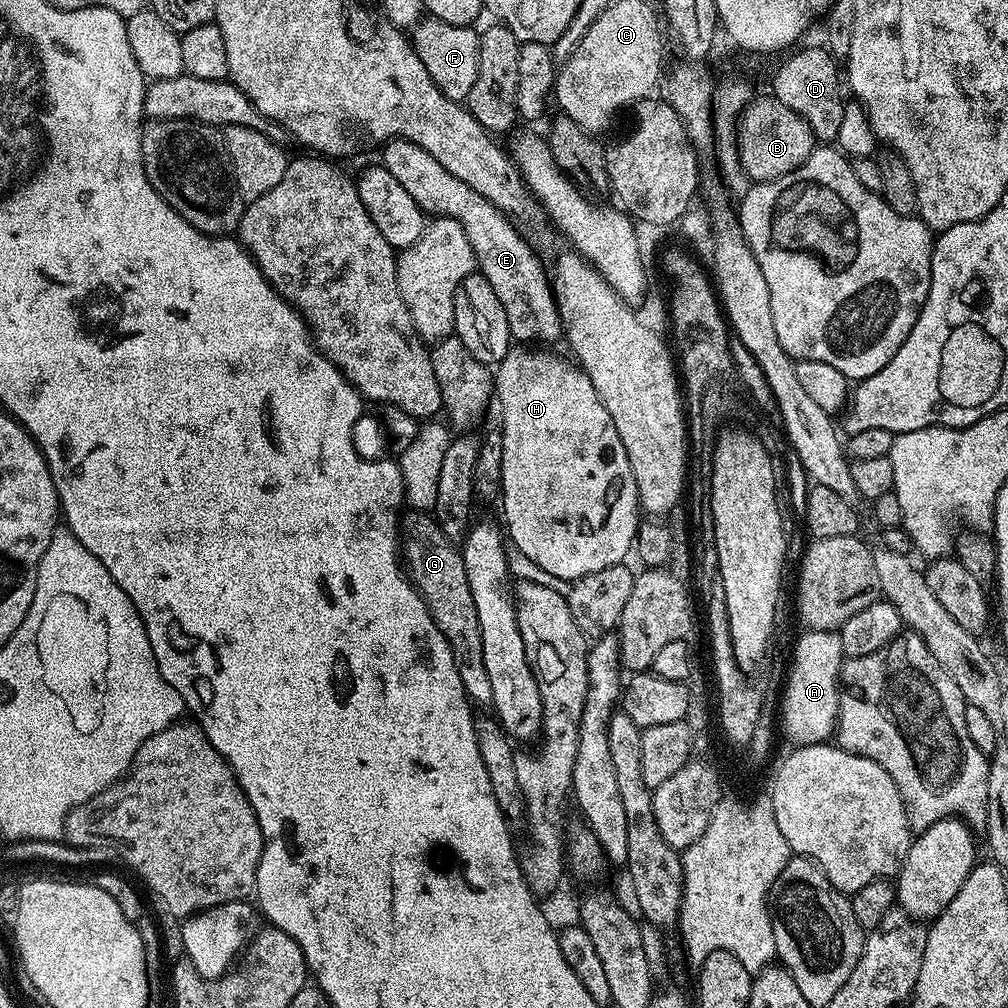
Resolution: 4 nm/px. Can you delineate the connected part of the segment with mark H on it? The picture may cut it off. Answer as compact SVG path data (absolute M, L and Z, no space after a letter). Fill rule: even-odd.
M512 346L494 368L494 400L500 403L500 412L504 415L502 423L502 474L500 475L500 492L504 496L504 520L506 536L511 547L521 552L536 568L541 568L553 581L571 582L586 574L594 574L598 570L606 570L606 566L625 563L629 558L628 551L633 551L636 533L642 523L640 495L634 482L634 474L630 470L630 458L626 458L626 446L622 446L622 438L618 438L618 430L614 430L614 422L602 406L590 378L579 364L571 359L563 360L556 352L547 352L544 346Z

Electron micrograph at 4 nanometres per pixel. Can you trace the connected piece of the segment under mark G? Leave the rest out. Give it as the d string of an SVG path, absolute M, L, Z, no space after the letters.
M412 514L402 524L402 564L408 573L408 579L416 585L420 597L426 602L438 630L450 642L454 654L454 666L458 666L458 678L462 678L462 686L466 690L473 705L485 706L492 703L490 677L486 674L486 654L482 652L482 629L478 626L478 610L474 610L474 594L470 594L470 582L466 578L466 566L461 549L446 534L442 534L439 524L428 514Z

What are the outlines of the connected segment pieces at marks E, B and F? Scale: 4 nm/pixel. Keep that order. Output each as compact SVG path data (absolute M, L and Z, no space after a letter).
M399 138L390 140L383 145L383 152L384 168L402 182L421 210L432 218L454 218L462 230L466 230L466 238L470 238L470 246L476 255L476 267L486 282L494 286L494 294L498 294L498 302L502 302L502 310L506 310L506 322L510 322L513 341L540 342L543 336L548 340L556 335L559 337L562 332L560 312L556 308L546 264L536 257L533 245L524 239L516 225L489 200L482 198L482 194L454 178L446 166L438 166L437 160L430 158L430 154L414 142Z
M757 95L744 108L740 123L736 129L736 149L749 181L763 182L777 180L802 166L810 158L818 141L813 136L810 126L790 106L782 106L775 96Z
M424 18L411 29L410 43L418 58L422 58L422 66L426 66L426 74L430 74L434 86L438 86L446 98L467 101L470 90L474 90L474 82L478 79L480 32L472 26Z

